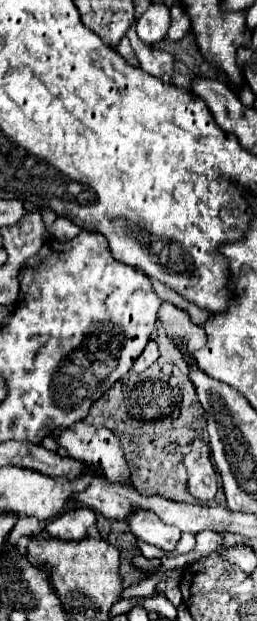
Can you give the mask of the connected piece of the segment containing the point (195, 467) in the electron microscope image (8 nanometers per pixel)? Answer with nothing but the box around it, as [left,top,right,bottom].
[183,440,219,502]

